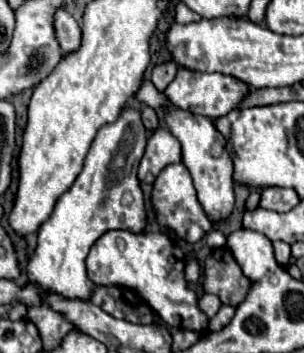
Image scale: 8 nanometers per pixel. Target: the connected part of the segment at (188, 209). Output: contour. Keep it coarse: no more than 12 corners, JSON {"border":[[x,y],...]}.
{"border":[[182,163],[162,169],[158,223],[196,243],[214,227]]}

